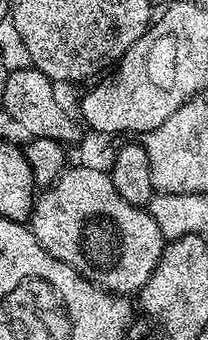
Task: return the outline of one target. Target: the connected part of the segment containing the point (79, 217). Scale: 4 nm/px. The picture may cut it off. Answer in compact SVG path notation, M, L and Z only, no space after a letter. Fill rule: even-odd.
M69 167L50 188L43 189L35 197L30 217L32 235L54 258L66 262L80 275L102 288L117 294L139 293L144 283L152 277L165 246L158 222L143 207L124 201L114 188L109 173L94 169Z

